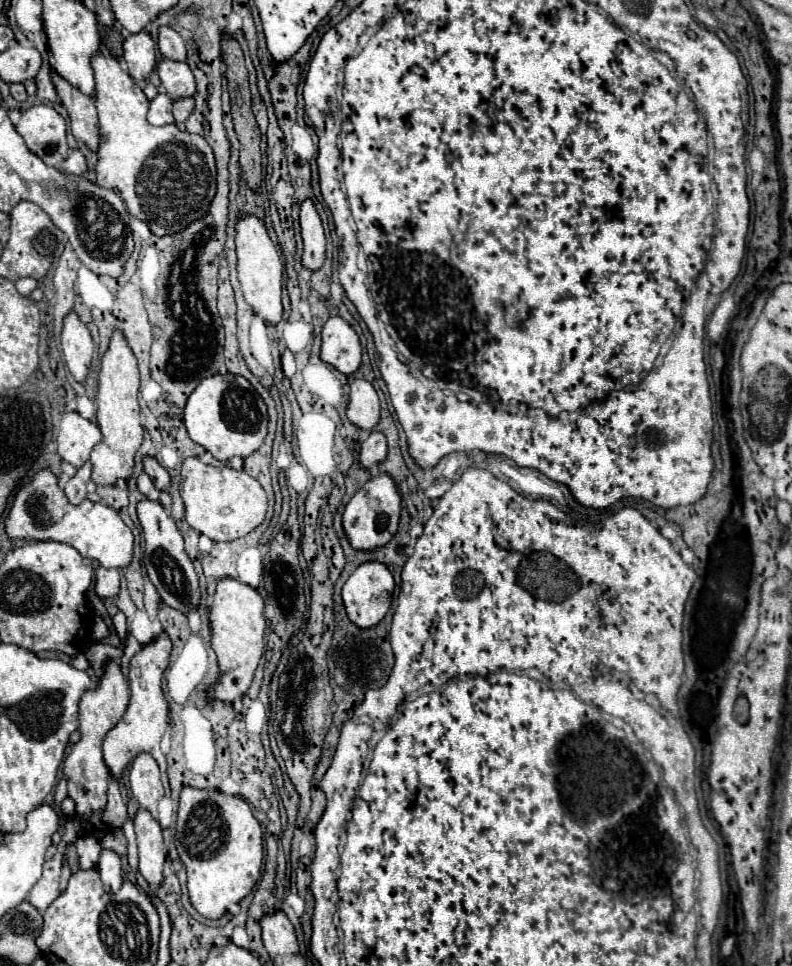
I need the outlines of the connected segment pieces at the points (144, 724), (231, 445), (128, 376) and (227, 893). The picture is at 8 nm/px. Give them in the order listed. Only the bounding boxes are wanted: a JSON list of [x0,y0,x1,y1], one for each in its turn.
[[104,633,172,783],[184,375,268,461],[92,329,144,485],[176,787,262,917]]

